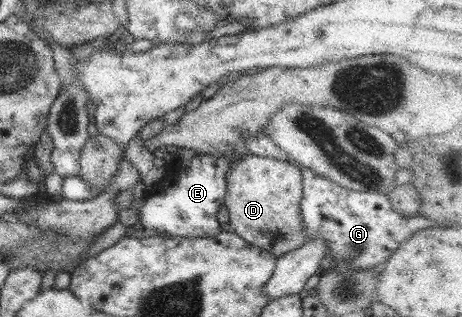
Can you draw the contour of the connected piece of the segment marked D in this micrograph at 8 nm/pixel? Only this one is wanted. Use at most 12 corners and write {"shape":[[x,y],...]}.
{"shape":[[250,152],[228,172],[228,222],[277,258],[308,240],[302,169]]}

